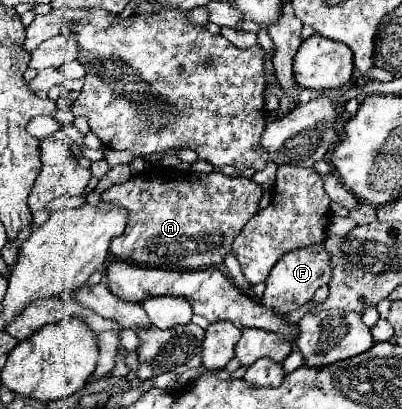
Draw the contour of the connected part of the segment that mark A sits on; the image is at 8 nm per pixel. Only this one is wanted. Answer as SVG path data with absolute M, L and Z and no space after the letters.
M161 171L151 175L133 175L133 179L109 187L101 199L109 203L119 203L129 211L129 223L125 227L125 233L121 237L115 237L111 241L111 255L123 261L131 261L137 265L147 267L163 267L163 269L207 269L207 267L219 267L225 259L225 255L231 253L231 245L239 231L245 227L245 223L259 211L261 201L261 185L257 185L253 179L247 177L227 177L223 175L223 195L217 185L217 175L221 173L209 173L209 175L197 175L193 171Z

